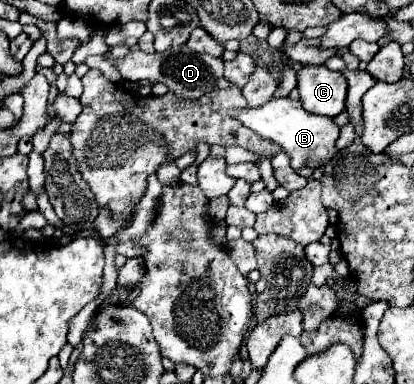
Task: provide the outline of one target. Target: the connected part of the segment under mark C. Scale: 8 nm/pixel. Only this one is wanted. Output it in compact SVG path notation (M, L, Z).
M302 67L298 71L298 89L302 107L314 115L336 117L344 111L346 79L338 71L320 67Z

